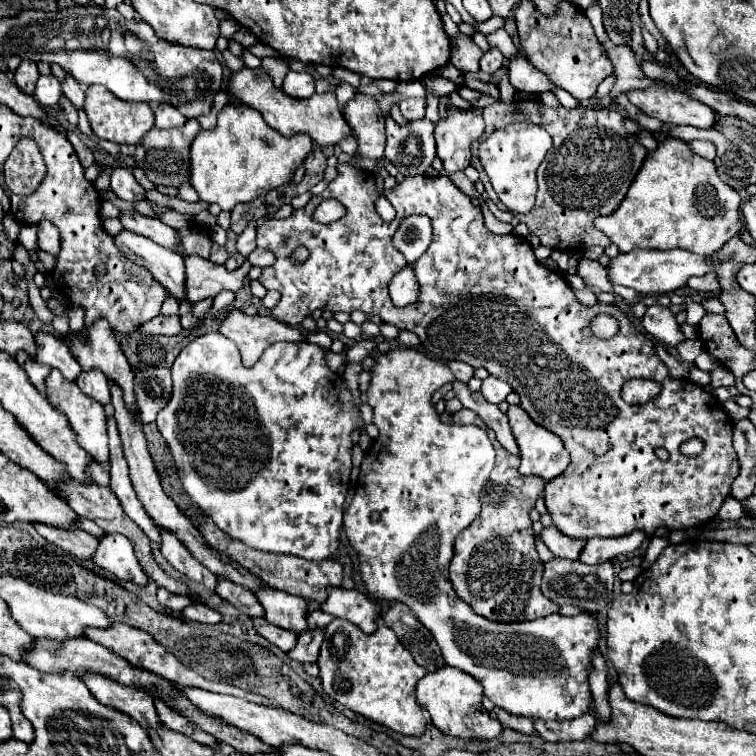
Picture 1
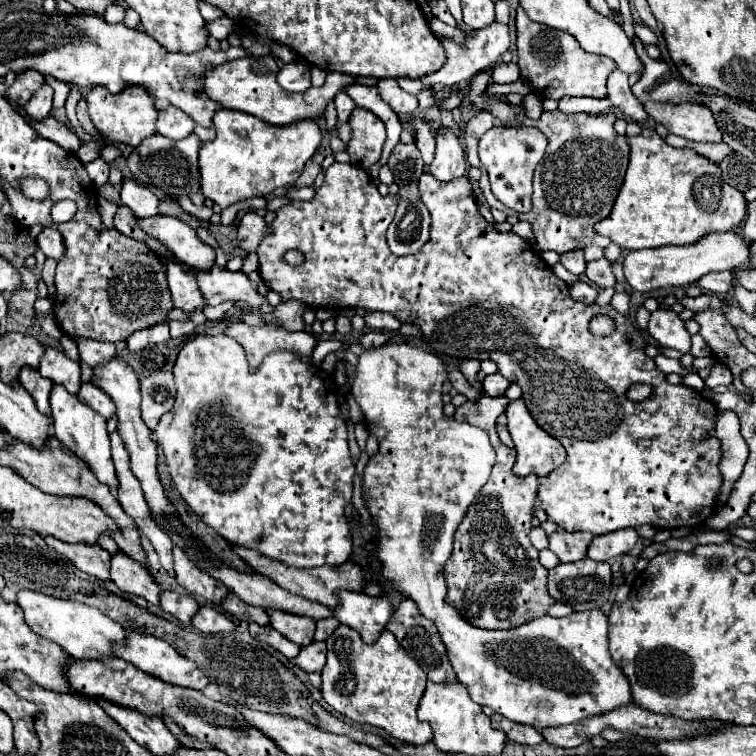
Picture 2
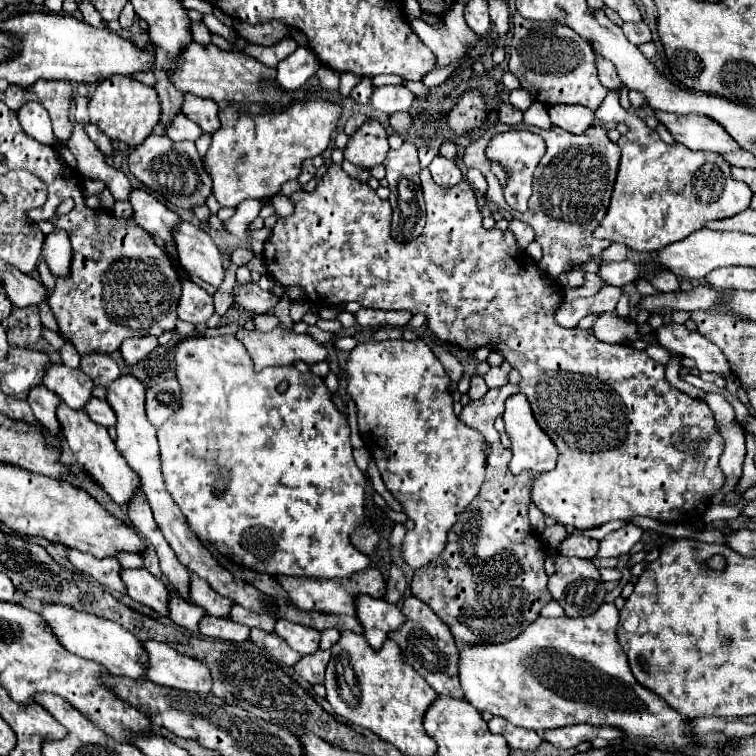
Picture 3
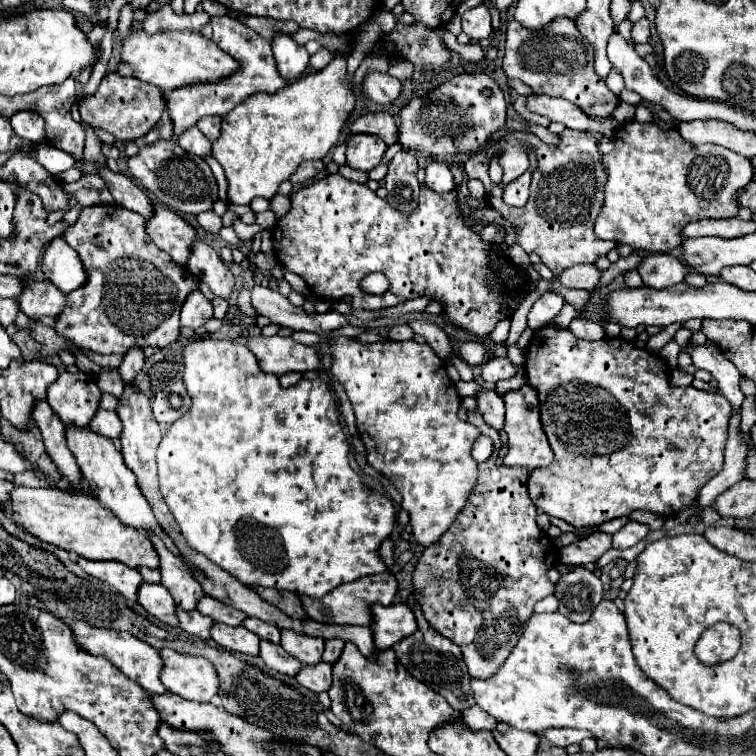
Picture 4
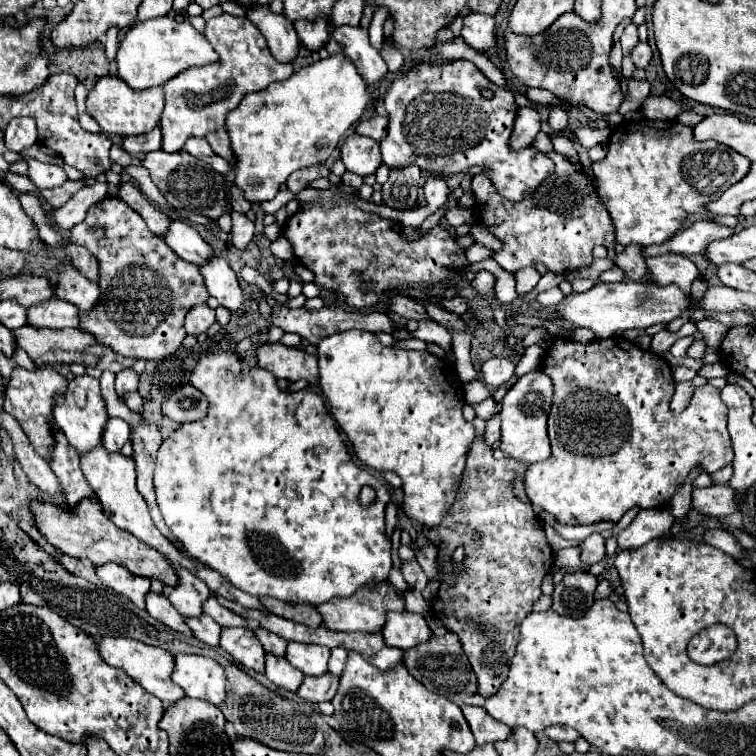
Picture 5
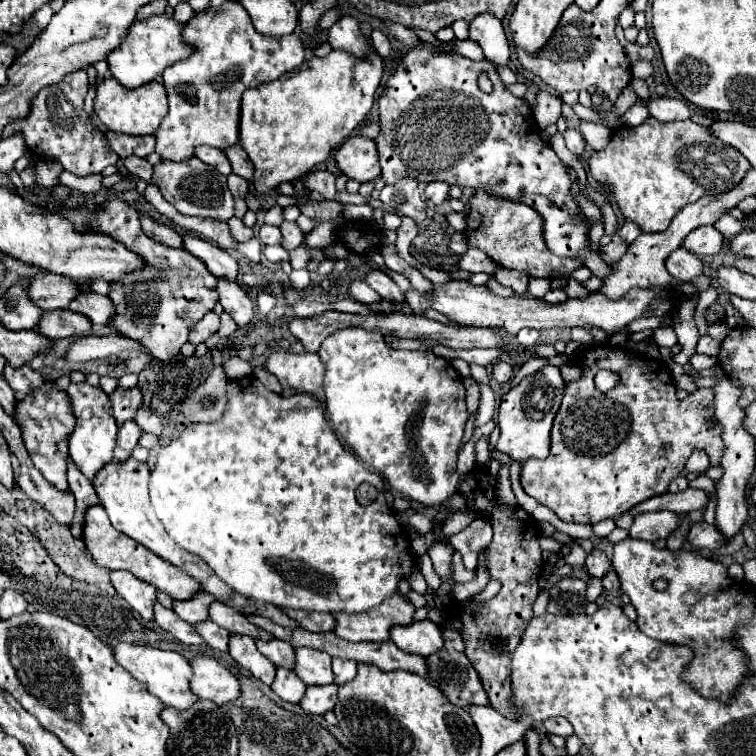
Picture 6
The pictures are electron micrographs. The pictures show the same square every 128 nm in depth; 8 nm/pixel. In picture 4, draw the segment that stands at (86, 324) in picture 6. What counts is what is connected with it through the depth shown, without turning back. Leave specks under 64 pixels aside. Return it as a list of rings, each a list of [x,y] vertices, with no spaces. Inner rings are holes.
[[[28,280],[22,296],[18,298],[20,310],[30,320],[56,320],[64,310],[66,296],[50,282]]]

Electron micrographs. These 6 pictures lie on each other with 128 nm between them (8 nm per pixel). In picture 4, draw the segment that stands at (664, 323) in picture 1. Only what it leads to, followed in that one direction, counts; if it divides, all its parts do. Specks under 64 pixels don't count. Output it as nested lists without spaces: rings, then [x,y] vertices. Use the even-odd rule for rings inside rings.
[[[684,346],[684,350],[692,354],[692,364],[696,368],[704,368],[716,378],[718,390],[728,398],[728,402],[732,404],[732,410],[740,412],[744,402],[744,392],[738,386],[740,382],[738,368],[726,356],[722,356],[720,350],[710,350],[706,346],[700,346],[700,348]]]

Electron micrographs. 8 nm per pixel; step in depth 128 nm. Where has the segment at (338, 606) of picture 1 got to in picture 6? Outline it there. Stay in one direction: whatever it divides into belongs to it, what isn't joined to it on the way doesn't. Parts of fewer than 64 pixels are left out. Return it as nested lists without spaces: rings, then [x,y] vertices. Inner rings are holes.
[[[430,620],[412,622],[410,626],[394,626],[390,630],[390,636],[398,648],[418,656],[430,656],[432,652],[444,646],[444,638],[440,636],[440,626]]]

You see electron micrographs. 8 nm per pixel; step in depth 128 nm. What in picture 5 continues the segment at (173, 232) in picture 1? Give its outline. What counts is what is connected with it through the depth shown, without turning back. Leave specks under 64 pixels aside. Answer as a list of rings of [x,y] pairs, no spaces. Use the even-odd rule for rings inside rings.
[[[222,256],[212,258],[208,264],[200,268],[200,272],[204,276],[210,296],[214,296],[220,302],[220,306],[228,308],[230,312],[238,312],[242,308],[244,294],[240,290],[238,278]]]

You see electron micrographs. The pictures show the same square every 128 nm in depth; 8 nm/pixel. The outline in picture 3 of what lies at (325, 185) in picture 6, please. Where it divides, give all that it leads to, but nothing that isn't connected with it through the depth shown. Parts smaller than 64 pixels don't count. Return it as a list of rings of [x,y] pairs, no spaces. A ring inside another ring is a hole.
[[[320,156],[304,160],[304,164],[302,164],[302,172],[300,172],[300,176],[298,176],[298,182],[300,182],[300,184],[306,184],[308,180],[312,180],[312,178],[316,176],[316,170],[318,170],[322,164],[324,164],[324,160],[322,160]]]

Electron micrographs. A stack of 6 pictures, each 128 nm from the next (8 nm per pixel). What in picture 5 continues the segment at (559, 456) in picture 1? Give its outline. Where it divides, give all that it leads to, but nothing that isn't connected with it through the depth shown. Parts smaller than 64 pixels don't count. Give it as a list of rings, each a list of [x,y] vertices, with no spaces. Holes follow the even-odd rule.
[[[532,370],[518,378],[518,382],[508,390],[508,394],[500,404],[502,404],[500,450],[506,456],[526,464],[550,458],[550,440],[546,432],[546,422],[548,422],[548,412],[552,408],[552,378],[544,370]]]

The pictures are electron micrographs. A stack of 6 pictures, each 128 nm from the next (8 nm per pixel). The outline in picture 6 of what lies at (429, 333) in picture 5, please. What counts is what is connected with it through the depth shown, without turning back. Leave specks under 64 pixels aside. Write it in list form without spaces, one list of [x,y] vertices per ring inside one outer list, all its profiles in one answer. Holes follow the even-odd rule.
[[[450,280],[440,286],[432,286],[430,292],[418,292],[410,288],[406,294],[406,302],[414,310],[414,314],[422,314],[426,308],[434,308],[448,316],[456,324],[464,326],[490,326],[490,328],[504,328],[508,336],[516,336],[522,328],[570,328],[570,326],[598,326],[606,332],[606,336],[612,336],[614,330],[622,330],[630,320],[642,318],[648,314],[648,304],[654,298],[650,290],[634,288],[618,302],[606,300],[602,294],[590,294],[584,300],[570,298],[564,304],[548,304],[546,300],[538,300],[532,296],[510,296],[502,298],[488,290],[488,286],[474,286],[468,280]]]

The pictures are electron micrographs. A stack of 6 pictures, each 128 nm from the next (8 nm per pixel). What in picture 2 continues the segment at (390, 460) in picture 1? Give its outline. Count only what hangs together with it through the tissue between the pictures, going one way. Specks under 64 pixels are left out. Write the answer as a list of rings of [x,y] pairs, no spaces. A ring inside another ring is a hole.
[[[384,344],[384,346],[378,346],[378,348],[370,348],[370,350],[364,350],[358,358],[358,364],[356,364],[356,372],[352,376],[352,382],[350,382],[350,394],[356,398],[356,402],[360,404],[362,408],[362,414],[364,414],[364,422],[366,422],[366,428],[368,432],[372,432],[378,442],[380,442],[380,450],[378,454],[374,454],[370,460],[368,460],[368,466],[364,470],[364,498],[366,498],[366,508],[368,512],[372,514],[374,522],[378,524],[378,558],[382,560],[382,572],[388,580],[394,582],[396,590],[404,592],[408,598],[412,598],[420,612],[432,620],[440,632],[440,638],[448,650],[448,658],[452,662],[452,668],[458,676],[458,682],[466,686],[470,698],[480,704],[480,706],[488,706],[492,708],[494,712],[502,714],[504,718],[512,720],[512,722],[518,722],[518,724],[528,724],[532,728],[536,728],[538,732],[542,732],[544,728],[550,728],[550,726],[566,726],[566,724],[572,724],[572,722],[578,722],[578,720],[584,720],[584,718],[592,718],[592,716],[600,716],[600,714],[606,714],[610,710],[614,710],[616,706],[628,706],[632,702],[632,692],[630,692],[630,682],[628,678],[624,676],[624,672],[620,672],[620,666],[612,660],[610,652],[608,652],[608,616],[602,612],[602,610],[588,610],[588,612],[572,612],[570,616],[566,618],[552,618],[552,616],[542,616],[542,618],[536,618],[528,624],[522,624],[520,628],[512,628],[512,630],[482,630],[482,628],[476,628],[472,624],[468,624],[458,612],[454,606],[446,604],[444,602],[444,596],[446,596],[446,584],[444,584],[444,576],[442,576],[442,566],[444,562],[450,558],[450,552],[452,552],[452,538],[454,538],[454,532],[458,528],[458,524],[462,522],[468,506],[472,504],[472,500],[476,498],[476,494],[480,492],[482,484],[488,480],[490,476],[490,468],[494,464],[494,448],[488,440],[488,434],[476,426],[470,426],[466,422],[458,422],[454,418],[448,418],[442,410],[444,410],[444,402],[442,402],[442,384],[446,382],[446,370],[444,370],[444,364],[438,356],[426,352],[426,350],[420,350],[412,344]]]

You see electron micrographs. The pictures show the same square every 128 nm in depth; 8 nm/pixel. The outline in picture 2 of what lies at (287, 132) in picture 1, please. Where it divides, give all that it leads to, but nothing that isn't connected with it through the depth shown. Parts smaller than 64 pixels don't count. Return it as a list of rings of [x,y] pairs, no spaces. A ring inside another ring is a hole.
[[[246,56],[246,58],[238,58],[232,62],[226,62],[222,66],[214,66],[208,64],[206,72],[204,72],[204,92],[222,108],[228,110],[238,110],[238,112],[248,112],[268,124],[290,124],[290,122],[298,122],[298,120],[318,120],[324,110],[328,100],[332,100],[336,96],[336,92],[340,92],[344,86],[348,86],[354,78],[348,74],[340,74],[340,72],[328,72],[326,76],[326,84],[320,88],[310,88],[304,94],[290,94],[284,92],[280,88],[280,84],[276,82],[276,74],[278,74],[280,66],[274,60],[274,56],[258,56],[258,68],[256,68],[256,56]]]

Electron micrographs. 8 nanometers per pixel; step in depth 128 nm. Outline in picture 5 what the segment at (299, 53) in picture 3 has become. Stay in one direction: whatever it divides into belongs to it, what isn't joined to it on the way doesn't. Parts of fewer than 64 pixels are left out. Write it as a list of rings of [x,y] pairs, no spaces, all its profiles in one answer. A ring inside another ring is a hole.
[[[270,6],[250,8],[246,16],[266,38],[274,58],[278,58],[280,62],[290,62],[296,58],[300,42],[292,20],[288,20],[282,12],[272,12]]]

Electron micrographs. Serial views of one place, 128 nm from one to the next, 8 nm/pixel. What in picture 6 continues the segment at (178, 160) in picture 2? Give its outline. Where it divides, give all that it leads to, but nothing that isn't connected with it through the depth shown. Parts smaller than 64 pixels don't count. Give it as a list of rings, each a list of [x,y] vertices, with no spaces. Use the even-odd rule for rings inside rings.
[[[190,158],[190,160],[184,160],[184,162],[162,160],[158,166],[154,166],[154,174],[152,174],[150,182],[154,186],[158,186],[160,194],[172,206],[176,206],[182,214],[194,216],[194,206],[196,206],[196,216],[202,216],[202,218],[228,220],[230,216],[234,216],[232,194],[230,194],[230,190],[226,186],[226,178],[220,176],[220,172],[216,172],[216,168],[204,164],[198,158]],[[226,200],[230,200],[230,204],[226,204]]]

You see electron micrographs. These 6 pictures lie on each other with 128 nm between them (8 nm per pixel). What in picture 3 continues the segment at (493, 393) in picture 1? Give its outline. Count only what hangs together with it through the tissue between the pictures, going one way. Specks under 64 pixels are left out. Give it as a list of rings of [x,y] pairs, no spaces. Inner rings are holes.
[[[496,366],[496,368],[490,368],[490,370],[486,372],[484,380],[486,380],[486,384],[488,384],[490,388],[494,388],[494,386],[504,386],[504,384],[508,384],[508,372],[506,372],[506,368]]]

